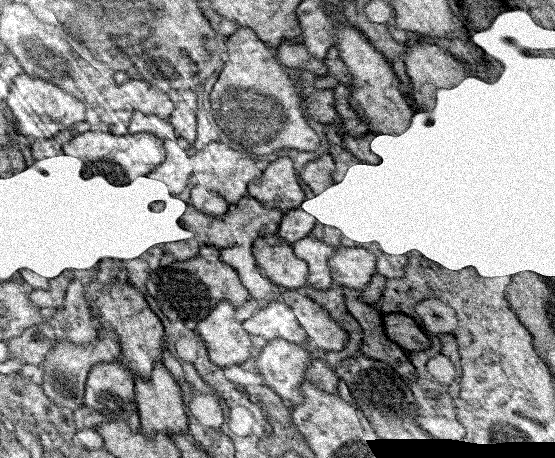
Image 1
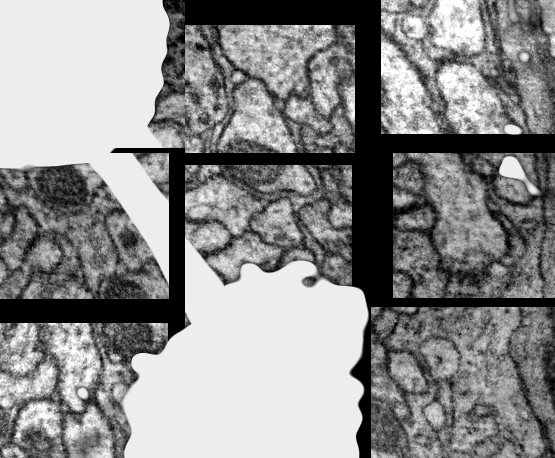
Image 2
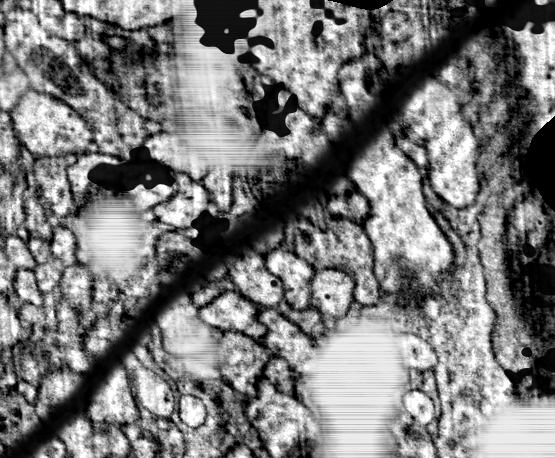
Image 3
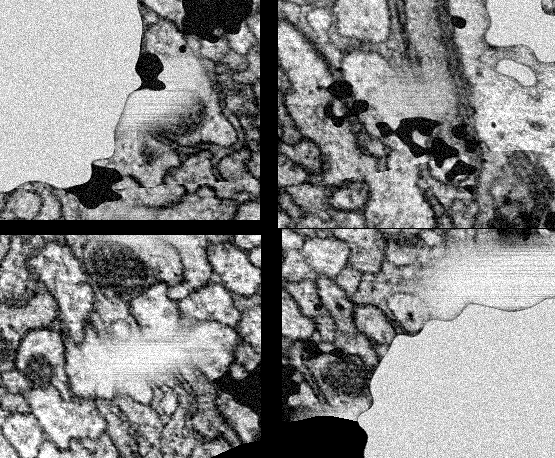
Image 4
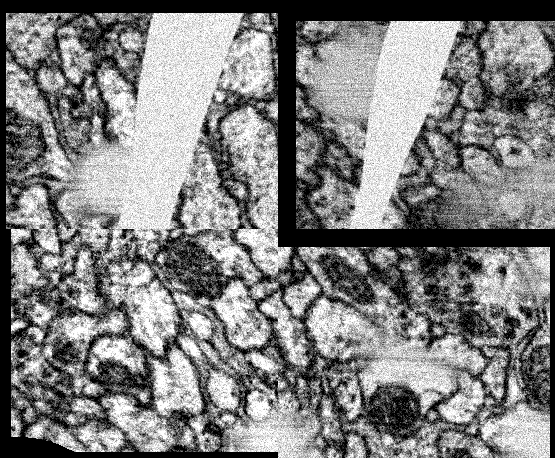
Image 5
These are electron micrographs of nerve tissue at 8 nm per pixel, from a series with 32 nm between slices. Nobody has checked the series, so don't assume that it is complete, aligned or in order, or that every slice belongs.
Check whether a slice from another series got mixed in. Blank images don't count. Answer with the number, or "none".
none

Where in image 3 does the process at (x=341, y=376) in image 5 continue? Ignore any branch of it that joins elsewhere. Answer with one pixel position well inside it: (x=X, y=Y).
(x=50, y=172)

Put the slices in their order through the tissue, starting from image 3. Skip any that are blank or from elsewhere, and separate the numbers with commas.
3, 5, 1, 2, 4

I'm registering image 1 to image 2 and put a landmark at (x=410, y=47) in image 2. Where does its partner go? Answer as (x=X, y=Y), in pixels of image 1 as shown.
(x=373, y=32)

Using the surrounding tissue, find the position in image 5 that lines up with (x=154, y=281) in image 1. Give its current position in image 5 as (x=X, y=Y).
(x=163, y=253)

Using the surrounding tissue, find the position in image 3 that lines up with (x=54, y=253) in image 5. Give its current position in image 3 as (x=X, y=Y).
(x=35, y=304)

